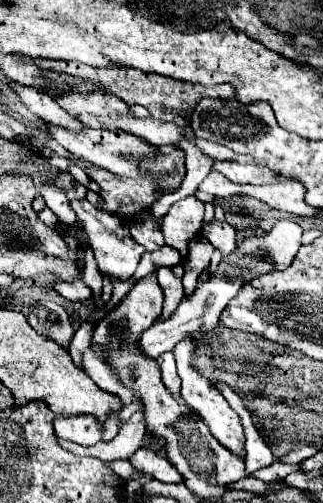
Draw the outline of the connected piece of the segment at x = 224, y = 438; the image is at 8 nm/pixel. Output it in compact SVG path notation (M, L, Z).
M187 339L187 343L179 343L179 347L175 347L175 359L177 359L177 367L179 367L179 377L181 377L181 397L185 399L185 403L197 411L201 415L201 419L207 423L211 435L223 445L227 447L231 453L241 455L243 447L245 447L245 435L243 435L243 427L241 427L241 419L239 415L229 407L229 403L225 401L225 397L211 387L211 383L193 367L193 357L195 357L195 343L191 343L191 339Z

